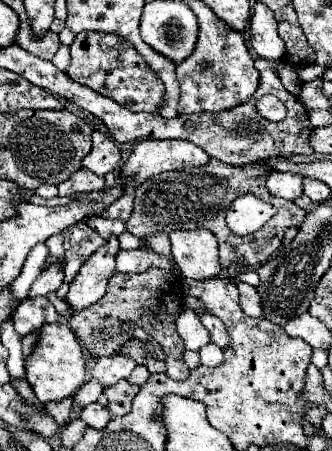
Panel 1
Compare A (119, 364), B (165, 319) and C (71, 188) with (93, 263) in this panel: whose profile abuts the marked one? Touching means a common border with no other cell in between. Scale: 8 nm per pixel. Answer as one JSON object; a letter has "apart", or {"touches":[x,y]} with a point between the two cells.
{"A":"apart","B":{"touches":[92,303]},"C":"apart"}

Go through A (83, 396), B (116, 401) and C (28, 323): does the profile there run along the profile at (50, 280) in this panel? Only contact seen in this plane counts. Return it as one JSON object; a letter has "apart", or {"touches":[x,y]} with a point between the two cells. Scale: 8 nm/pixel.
{"A":"apart","B":"apart","C":{"touches":[37,296]}}

